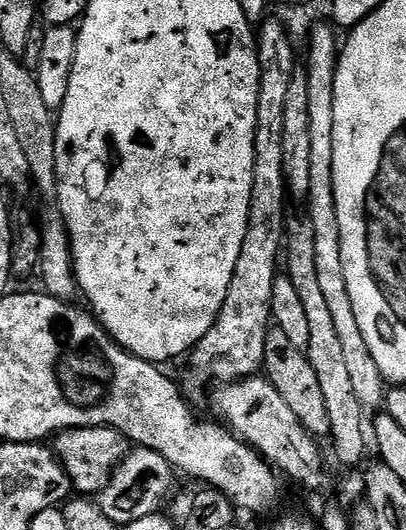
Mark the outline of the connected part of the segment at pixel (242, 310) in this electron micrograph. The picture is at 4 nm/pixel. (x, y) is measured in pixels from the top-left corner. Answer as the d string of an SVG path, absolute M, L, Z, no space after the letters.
M264 21L256 35L260 58L260 98L256 104L256 146L248 234L244 234L244 246L228 286L228 298L224 298L224 306L220 306L220 314L212 330L208 330L194 351L189 353L190 369L186 372L184 392L190 398L204 391L209 384L225 386L236 380L259 375L263 371L264 342L272 326L272 286L280 274L279 260L284 248L284 229L288 215L288 193L284 178L284 101L288 95L288 86L292 86L296 65L294 44L280 21Z

